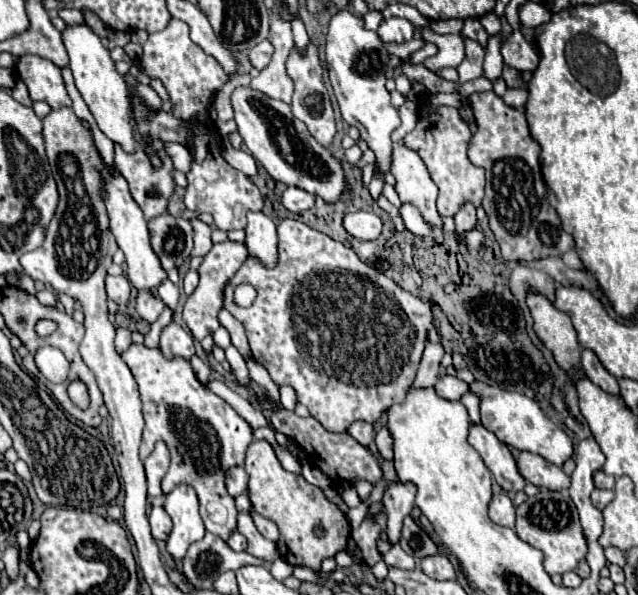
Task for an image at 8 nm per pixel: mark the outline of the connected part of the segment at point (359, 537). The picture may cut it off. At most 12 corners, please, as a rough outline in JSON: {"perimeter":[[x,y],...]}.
{"perimeter":[[385,513],[351,533],[369,567],[381,559],[377,539],[385,537]]}

